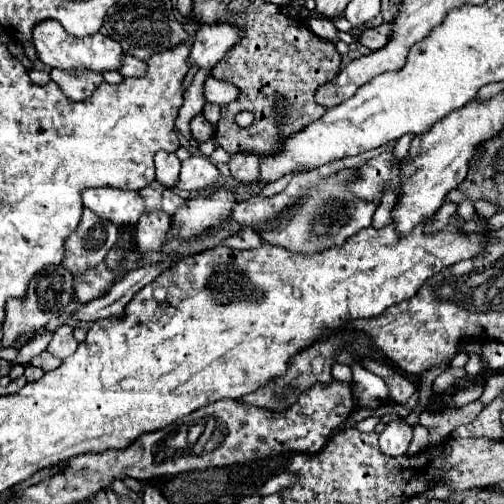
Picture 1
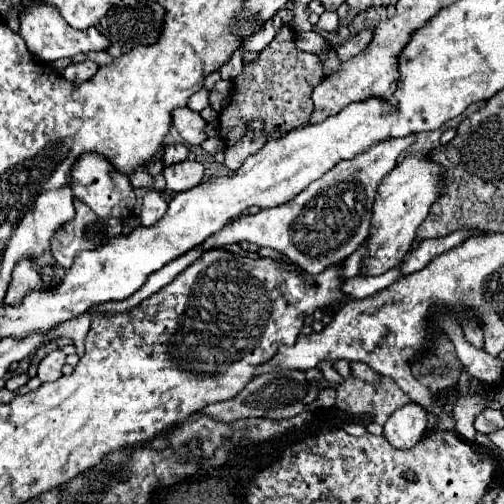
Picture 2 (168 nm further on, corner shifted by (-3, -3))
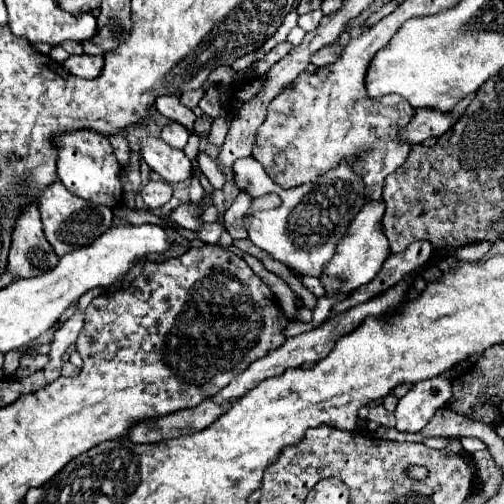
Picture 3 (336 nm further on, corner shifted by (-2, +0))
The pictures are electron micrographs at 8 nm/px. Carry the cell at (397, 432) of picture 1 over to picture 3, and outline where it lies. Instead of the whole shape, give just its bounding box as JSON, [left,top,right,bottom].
[395,375,451,433]

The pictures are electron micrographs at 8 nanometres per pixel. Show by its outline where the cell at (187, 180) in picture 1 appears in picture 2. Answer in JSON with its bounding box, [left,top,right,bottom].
[164,160,204,192]

